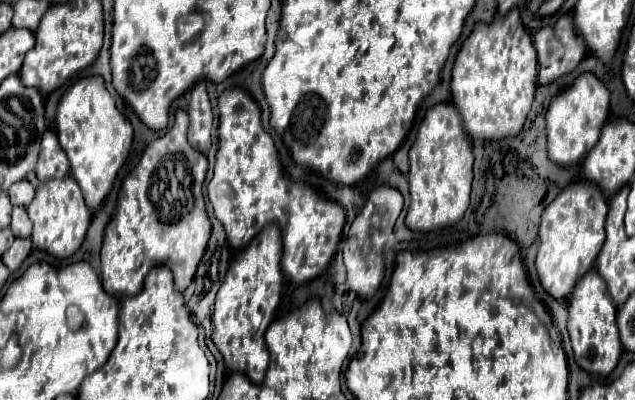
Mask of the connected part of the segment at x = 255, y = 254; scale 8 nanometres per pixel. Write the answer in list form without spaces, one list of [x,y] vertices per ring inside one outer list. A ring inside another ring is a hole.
[[[270,224],[232,262],[214,304],[212,340],[224,358],[224,366],[230,372],[246,374],[254,384],[260,384],[268,368],[268,348],[264,342],[264,334],[280,302],[280,290],[284,280],[280,270],[280,258],[280,230]]]

